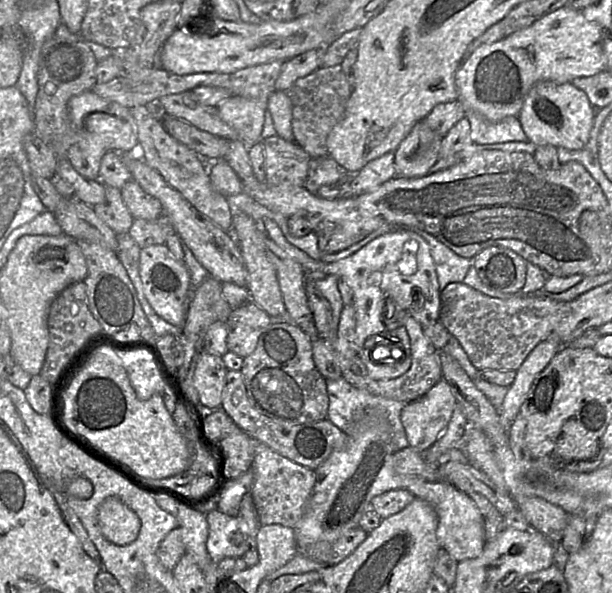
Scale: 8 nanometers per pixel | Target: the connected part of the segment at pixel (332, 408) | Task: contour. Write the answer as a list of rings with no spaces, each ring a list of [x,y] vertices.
[[[342,377],[326,381],[329,398],[327,419],[341,431],[350,433],[349,427],[362,417],[365,409],[384,410],[391,425],[395,443],[400,449],[409,446],[401,422],[402,409],[408,403],[373,395],[352,386]]]

